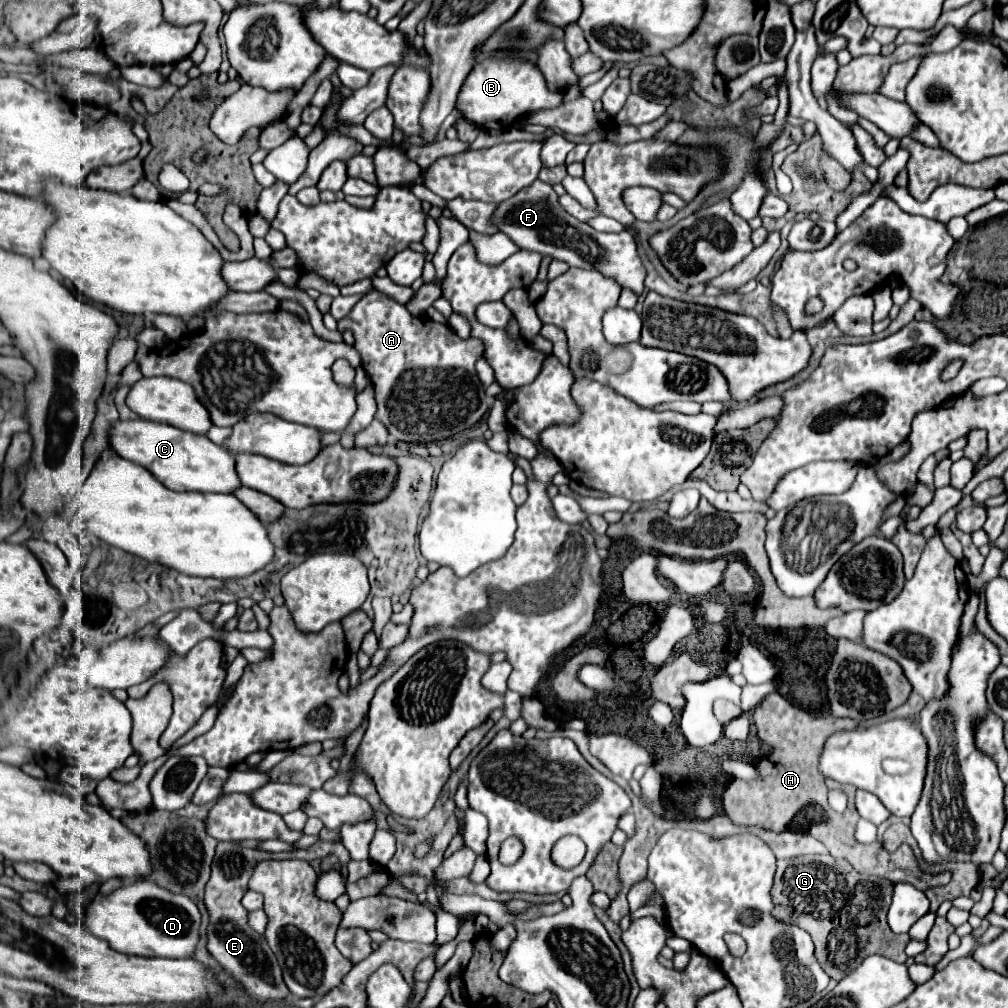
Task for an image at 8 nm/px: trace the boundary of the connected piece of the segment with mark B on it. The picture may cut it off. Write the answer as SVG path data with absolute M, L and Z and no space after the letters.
M478 58L456 102L456 110L482 130L504 130L528 112L556 108L564 102L562 90L550 90L536 64L520 58Z

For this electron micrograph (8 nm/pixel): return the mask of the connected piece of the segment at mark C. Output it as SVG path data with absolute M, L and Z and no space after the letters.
M136 418L136 420L118 420L116 424L112 424L112 428L108 430L108 442L118 456L144 466L154 474L158 482L176 492L194 490L194 492L228 494L240 486L234 456L228 454L228 450L224 450L222 446L208 440L208 436L184 432L170 424Z

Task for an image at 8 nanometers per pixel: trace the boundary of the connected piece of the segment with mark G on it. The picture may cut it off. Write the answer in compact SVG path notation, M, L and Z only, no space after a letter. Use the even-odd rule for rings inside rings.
M830 854L784 858L784 864L776 870L774 886L772 886L774 918L780 922L784 920L786 924L796 924L812 936L812 942L816 946L816 958L820 960L820 964L828 972L828 976L834 980L842 980L848 972L858 968L862 964L862 960L870 954L882 954L894 962L906 962L904 948L906 948L910 936L894 934L892 930L888 932L886 914L888 914L890 898L892 898L892 882L888 882L884 878L876 878L876 876L862 876L850 866L848 860L832 858ZM882 936L884 936L884 940L894 938L898 942L898 946L880 946L882 940L878 940L878 938L882 938Z

